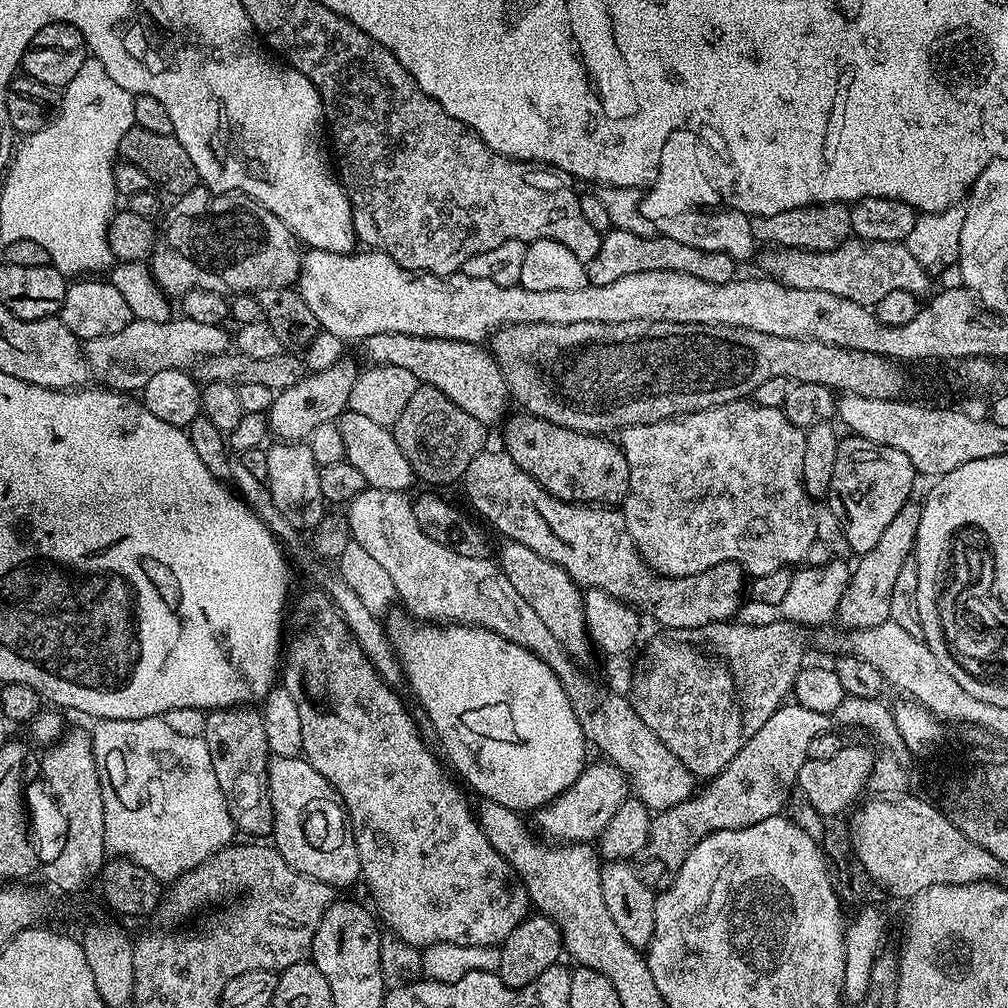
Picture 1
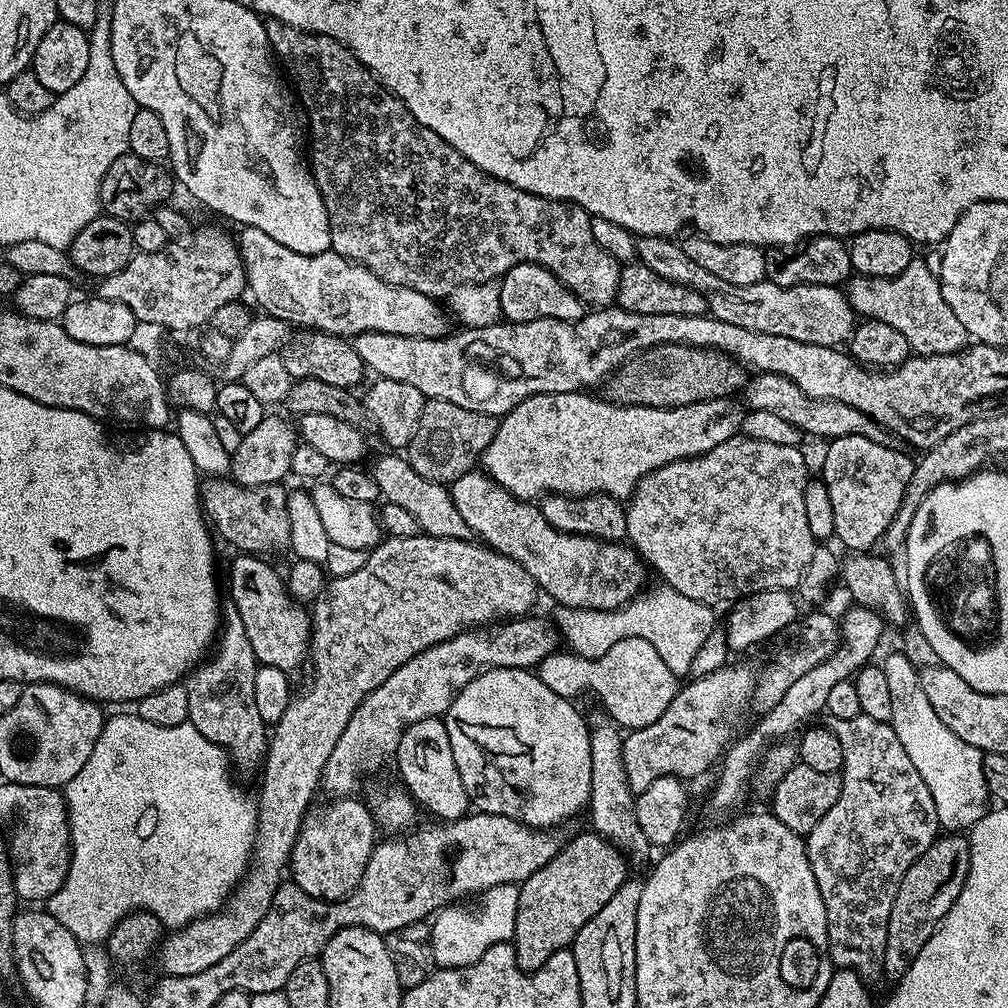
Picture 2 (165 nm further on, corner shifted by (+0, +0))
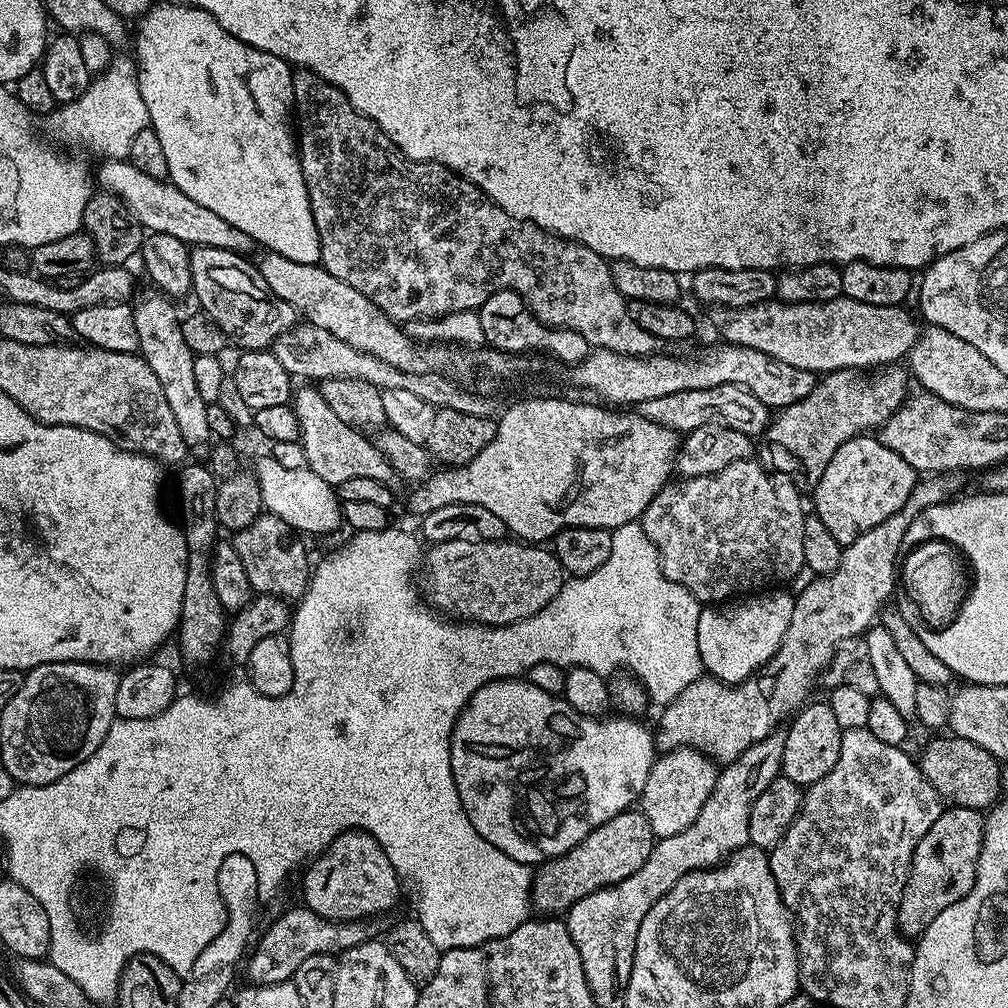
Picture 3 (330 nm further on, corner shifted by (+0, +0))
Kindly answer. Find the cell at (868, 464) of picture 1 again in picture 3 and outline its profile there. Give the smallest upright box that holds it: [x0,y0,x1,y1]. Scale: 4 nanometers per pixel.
[814,435,918,546]

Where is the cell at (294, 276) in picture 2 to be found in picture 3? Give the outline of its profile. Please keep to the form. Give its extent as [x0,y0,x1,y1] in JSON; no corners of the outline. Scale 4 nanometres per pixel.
[94,159,253,254]

